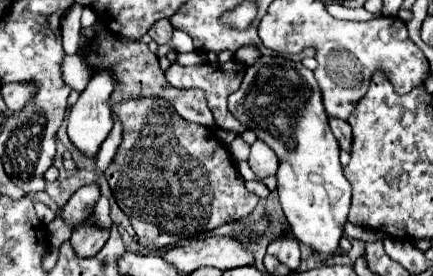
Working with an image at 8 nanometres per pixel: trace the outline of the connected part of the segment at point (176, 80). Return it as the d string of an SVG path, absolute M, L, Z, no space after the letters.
M232 59L232 61L228 61L228 63L202 63L202 65L192 65L192 67L184 67L184 65L180 65L180 63L172 63L166 71L164 71L164 75L166 75L166 79L168 79L168 83L172 85L172 87L176 87L176 89L190 89L190 87L198 87L198 89L202 89L204 93L206 93L206 97L208 97L208 105L210 105L210 109L212 109L212 113L214 113L214 119L216 119L216 123L224 129L228 129L228 131L234 131L234 133L242 133L242 131L246 131L246 127L242 127L240 123L238 123L238 119L234 119L234 115L230 115L230 109L228 109L228 95L230 93L234 93L238 87L240 87L240 83L242 83L242 69L246 69L246 65L244 63L238 63L236 59Z

